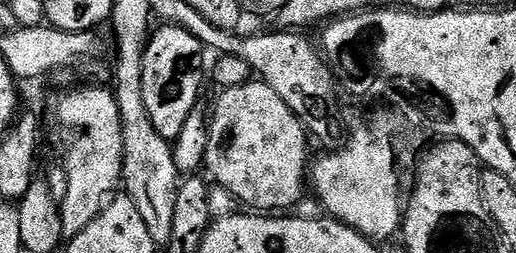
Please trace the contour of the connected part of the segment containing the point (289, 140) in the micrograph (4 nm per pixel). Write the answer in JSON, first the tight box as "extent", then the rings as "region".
{"extent":[203,81,313,213],"region":[[[262,81],[225,87],[218,94],[219,100],[215,108],[210,108],[207,124],[209,139],[203,158],[206,174],[212,180],[215,178],[233,198],[240,199],[247,206],[244,208],[259,213],[283,213],[297,205],[297,201],[308,194],[309,164],[313,159],[311,147],[307,144],[309,132],[303,126],[303,120],[298,119],[293,109],[281,101],[279,94]]]}

